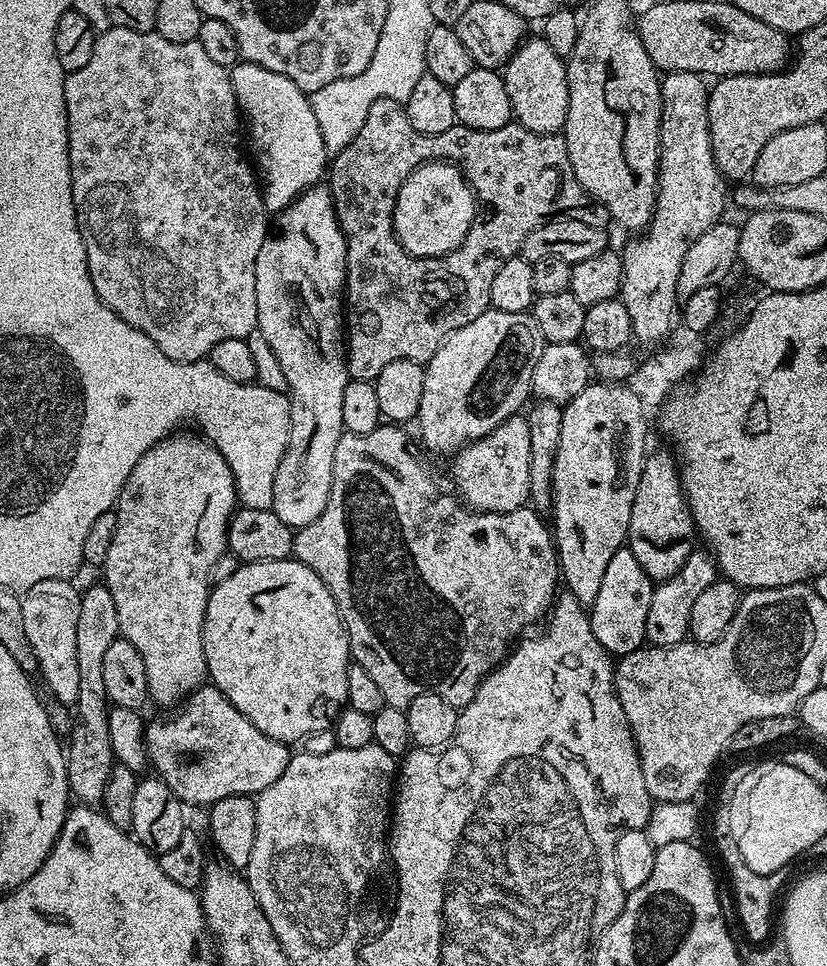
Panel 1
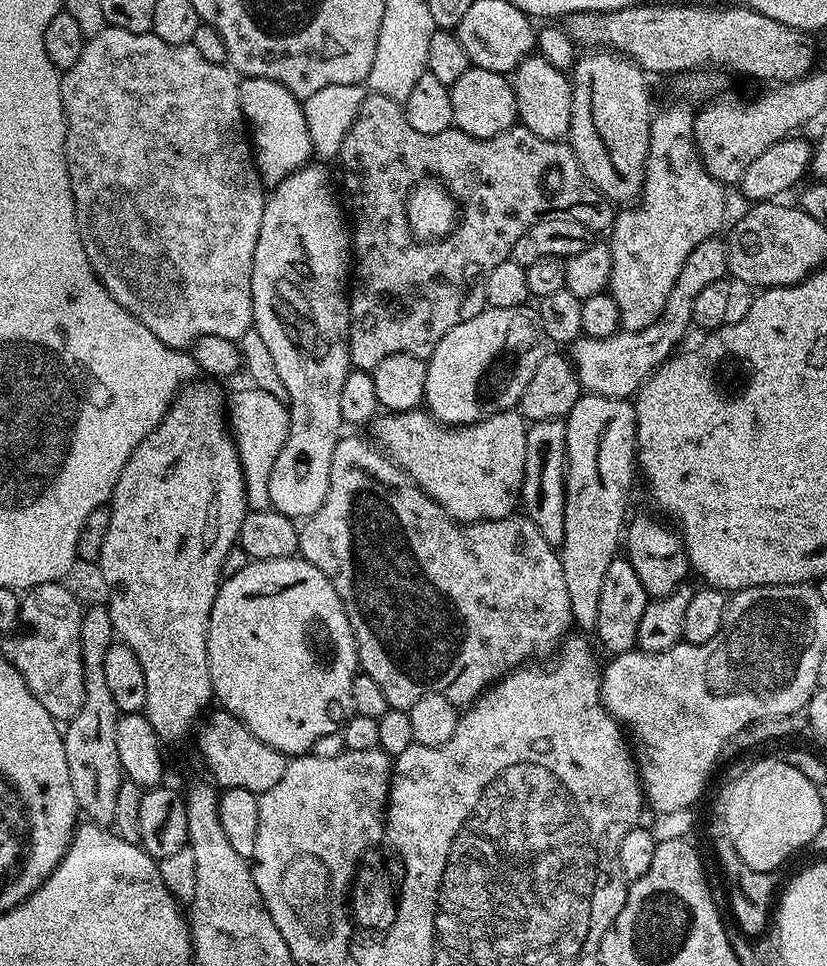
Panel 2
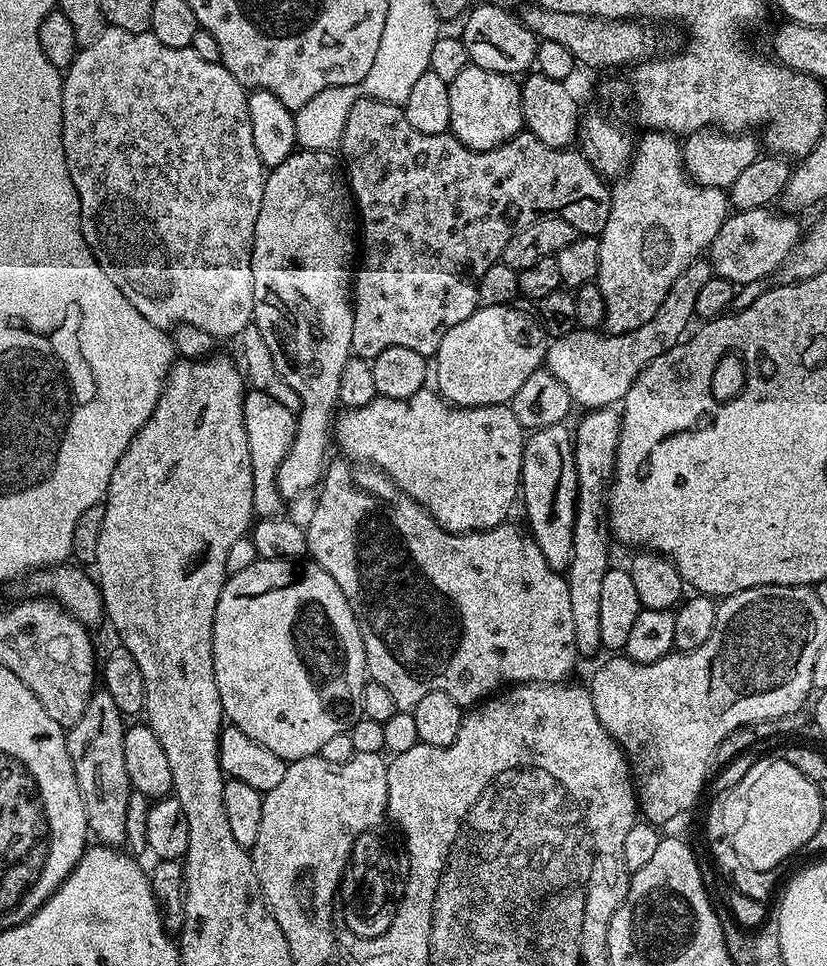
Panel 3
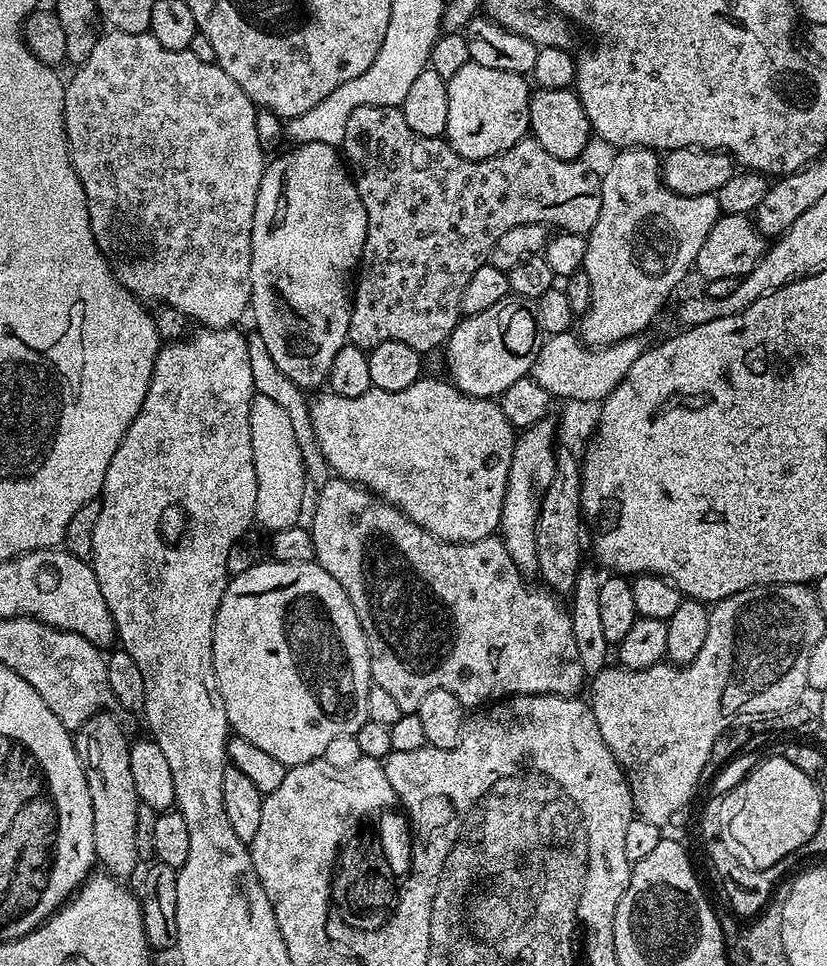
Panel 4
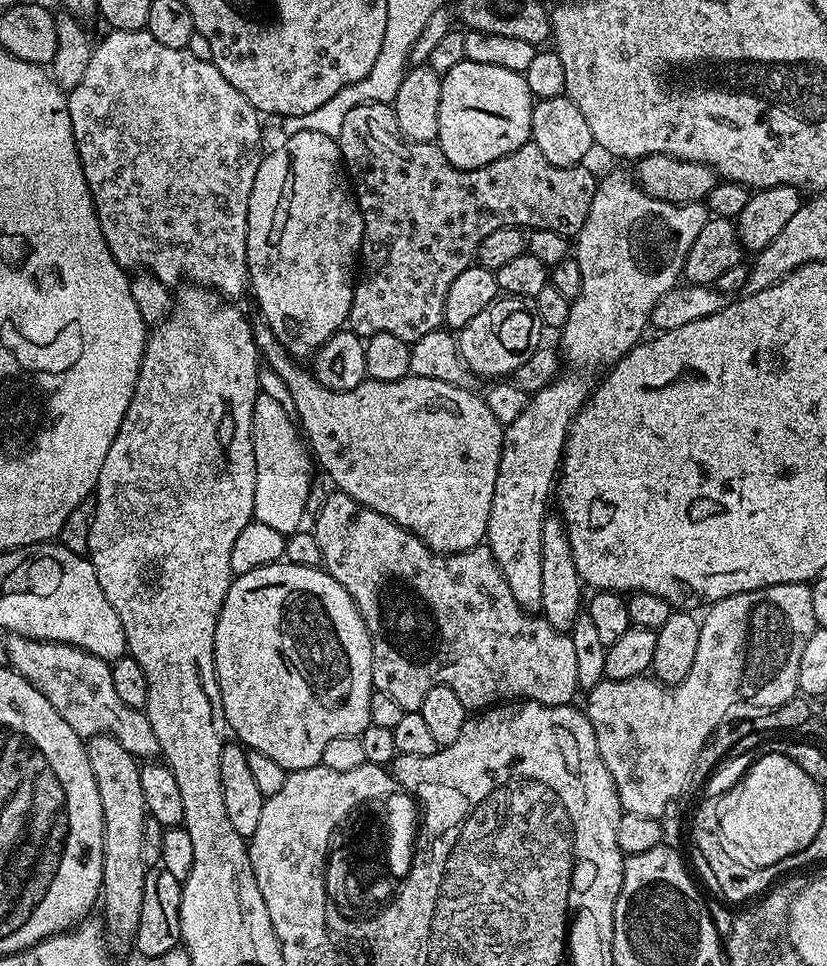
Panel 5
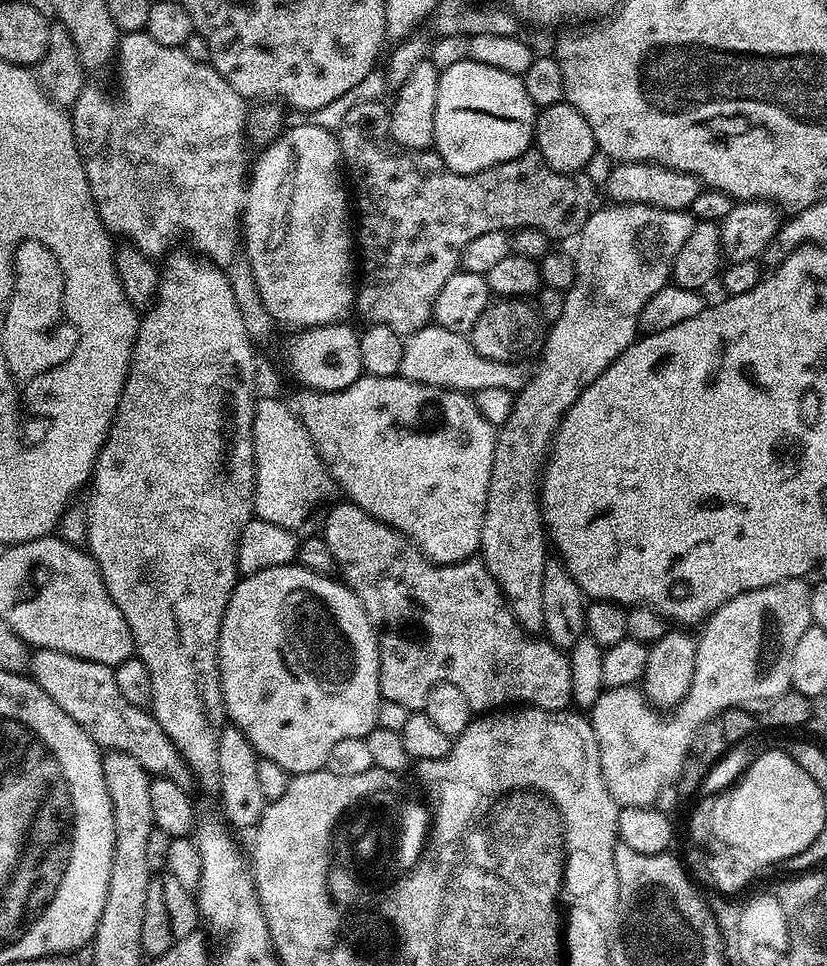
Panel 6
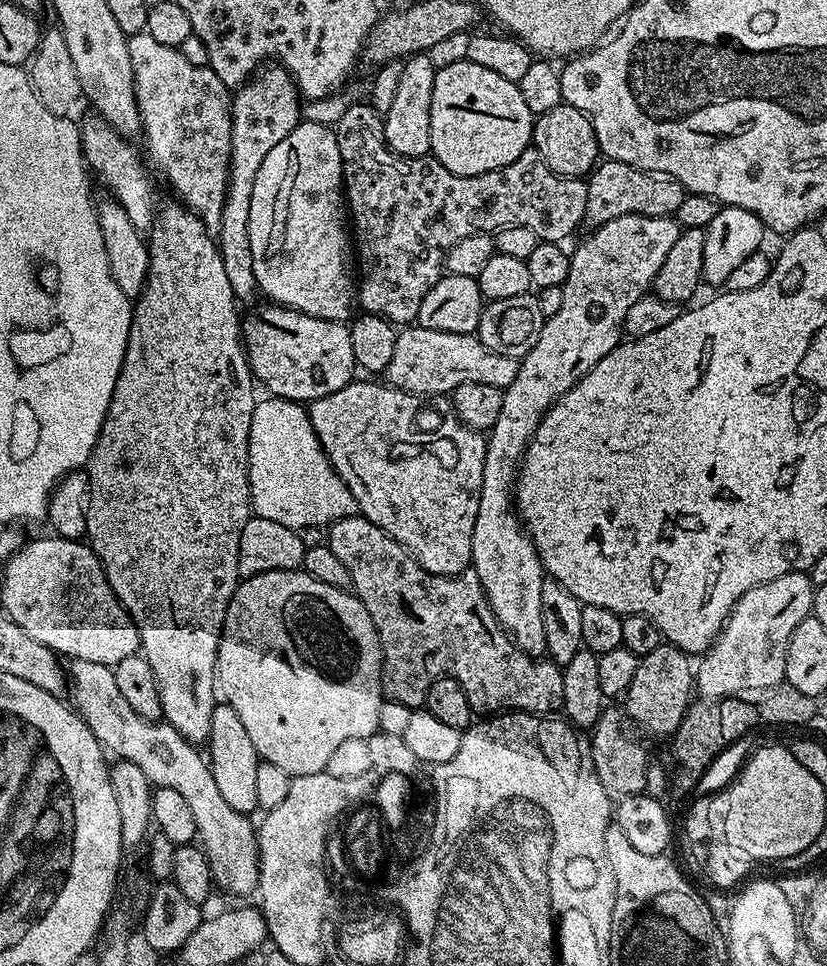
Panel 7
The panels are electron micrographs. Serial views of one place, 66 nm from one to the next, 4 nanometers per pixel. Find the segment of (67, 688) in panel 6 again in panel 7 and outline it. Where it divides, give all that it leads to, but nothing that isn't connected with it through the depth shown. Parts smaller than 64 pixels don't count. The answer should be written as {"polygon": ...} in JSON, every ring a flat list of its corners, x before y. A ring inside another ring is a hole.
{"polygon":[[73,660,70,664,70,696,74,701,74,707,79,712,80,717,90,726,94,738,99,742,101,748,109,753,113,752,116,760,134,762,142,774,156,788,169,788,182,794,186,798,191,812,194,813,194,822,198,833,199,843,208,855,208,861,212,867,212,878,217,885,220,884,228,892,233,892,236,896,248,896,257,891,260,887,260,841,258,839,258,828,255,823,251,824,249,817,245,813,234,810,234,806,222,798,222,793,218,791,218,786,214,782,214,774,211,766,208,765,205,753,197,745,191,744,174,726,167,722,157,722,142,718,142,714,134,714,130,702,126,702,122,690,118,690,118,682,114,682,112,668,107,664,98,662,82,662]]}

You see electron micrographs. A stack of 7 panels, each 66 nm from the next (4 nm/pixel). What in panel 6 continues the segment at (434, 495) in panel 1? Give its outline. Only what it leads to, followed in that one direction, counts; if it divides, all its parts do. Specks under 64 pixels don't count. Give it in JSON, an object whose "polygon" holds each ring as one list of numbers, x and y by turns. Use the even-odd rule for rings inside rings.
{"polygon":[[343,502,336,504,328,512,328,517,324,520,324,532,322,539,325,546,330,550,330,554,336,563,335,571,342,577,343,583,348,585,348,589,362,602,370,622,376,627,376,641,380,651,380,673,378,682,380,683,380,695,390,702,398,702,410,710,423,709,426,702,426,694,438,682,450,682,462,690,462,695,466,697,466,702,470,702,473,713,488,714,493,710,503,709,505,706,531,706,541,708,547,712,563,712,572,704,572,691,570,690,570,662,568,652,562,648,556,648,547,638,537,638,535,635,525,632,524,627,514,618,514,614,508,608,508,600,502,594,495,578,484,569,484,561,479,558,463,560,457,564,439,565,425,558,410,541,400,532,395,532,390,526,386,526,381,520,374,519,366,510,362,510,357,504]]}

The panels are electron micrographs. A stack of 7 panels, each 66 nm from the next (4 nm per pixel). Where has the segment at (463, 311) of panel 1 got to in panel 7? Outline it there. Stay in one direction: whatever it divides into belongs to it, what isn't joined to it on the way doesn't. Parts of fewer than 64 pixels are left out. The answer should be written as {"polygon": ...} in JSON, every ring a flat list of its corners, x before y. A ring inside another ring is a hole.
{"polygon":[[357,102,352,104,350,110,346,110,346,114,342,114,342,118,334,126,334,131,338,138,338,154,342,154,346,208,350,213,350,228,354,233,354,252,358,257,358,304,359,307,364,307,361,309,365,313,380,316,394,326,408,326,415,321,418,306,422,306,422,298,426,298,430,286,434,286,444,272,444,253,450,246,454,246,454,242,462,242,462,238,470,238,470,234,478,234,479,232,495,234,501,228,509,228,510,226,526,226,526,230,534,230,537,241,540,242,564,242,564,239,576,227,581,227,584,221,586,202,588,201,587,183,579,176,559,176,554,170,550,170,550,166,546,166,546,162,540,157,534,146,530,146,525,152,518,154,518,158,514,158,514,162,510,162,510,166,502,166,498,170,490,170,486,174,459,176,446,170,446,166,442,166,442,162,438,162,436,157,431,154,427,156,399,156,393,152,382,139,381,113,374,111,371,103]]}

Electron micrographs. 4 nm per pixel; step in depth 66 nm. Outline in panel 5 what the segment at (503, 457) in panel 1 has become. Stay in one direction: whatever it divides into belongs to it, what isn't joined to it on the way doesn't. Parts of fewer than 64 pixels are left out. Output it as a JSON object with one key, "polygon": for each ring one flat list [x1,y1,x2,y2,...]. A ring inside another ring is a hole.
{"polygon":[[263,322,252,324,252,333,254,334,254,342,256,349,260,351,263,363,272,367,272,372,278,379,284,383,284,388,288,392,292,392,292,404,295,419,298,421,299,427,302,429,302,435,314,457,315,463,324,467,324,472,330,479,336,483,335,487,339,491,344,492,352,500,358,501,362,506,366,506,370,510,374,510,378,514,382,514,386,518,393,520,398,526,402,526,407,532,412,532,417,538,424,543,425,546,431,548,434,552,450,553,465,552,471,548,479,548,485,543,488,535,488,523,490,522,490,504,494,502,494,482,498,482,498,462,502,454,502,442,504,441,505,425,498,422,498,418,494,418,494,410,490,410,487,399,483,395,475,396,468,386,451,384,450,382,438,382,434,378,422,378,421,376,413,376,411,374,403,376,400,380,394,382,382,382,381,380,364,381,358,386,354,386,354,390,330,390,322,382,316,380,315,375,311,371,308,372,303,368,303,363,297,362,291,356,274,334,274,330,270,330,270,326]]}

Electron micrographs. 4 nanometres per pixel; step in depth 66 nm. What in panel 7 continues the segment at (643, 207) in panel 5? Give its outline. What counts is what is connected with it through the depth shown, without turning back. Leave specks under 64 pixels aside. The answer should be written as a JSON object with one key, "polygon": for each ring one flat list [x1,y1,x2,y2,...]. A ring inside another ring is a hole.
{"polygon":[[623,216,589,231,592,233,577,246,576,252,571,253,570,274,562,286,562,306,553,316,545,319,542,334,538,334,538,342,534,342,532,349,520,360,520,369,518,374,514,374,514,382,504,389,502,414,498,414,498,422,494,422,487,433,486,466,482,470,478,518,474,518,470,568,482,582,496,621,529,656,540,658,546,653,546,633,542,627,542,582,546,573,514,503,514,485,520,461,552,404,571,390,591,368,598,366,598,362,602,362,610,350,622,343,624,319,630,306,651,289,652,279,658,274,662,262,666,262,666,254,670,254,670,246,678,242,681,231,680,225,670,216]]}

